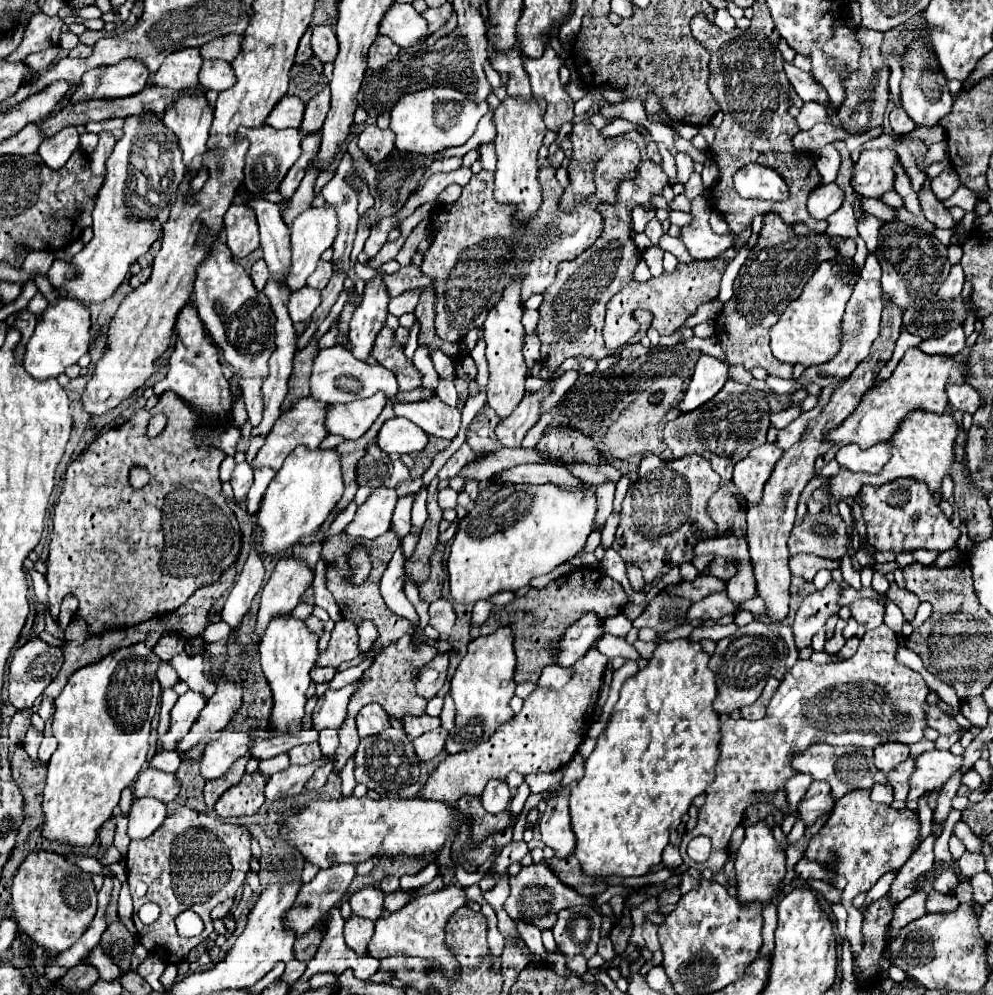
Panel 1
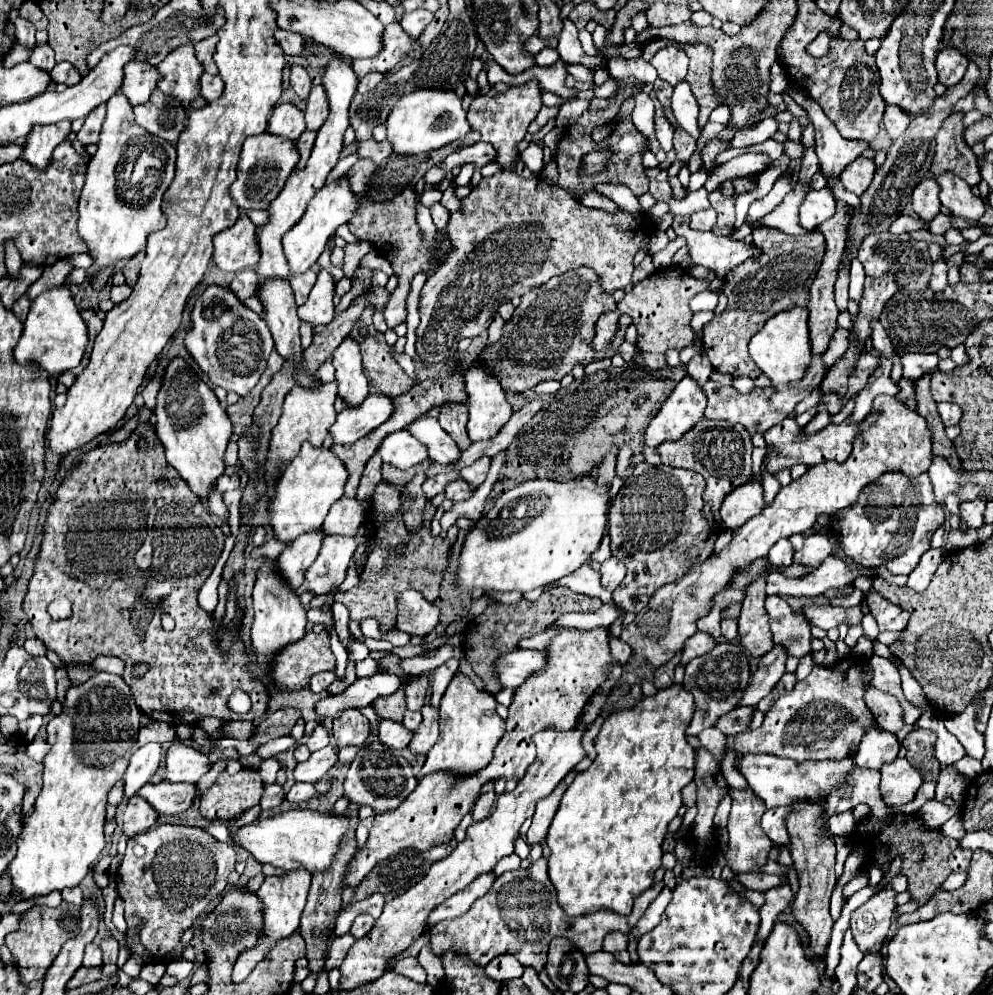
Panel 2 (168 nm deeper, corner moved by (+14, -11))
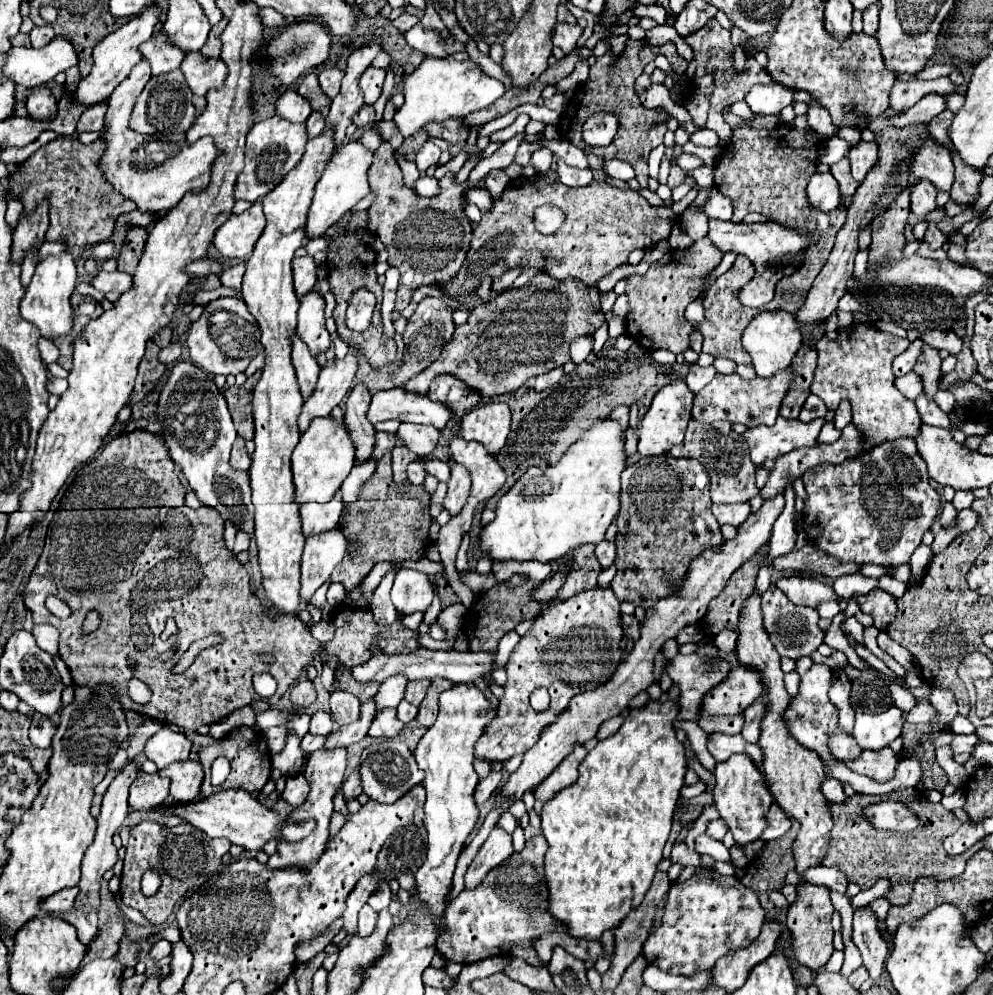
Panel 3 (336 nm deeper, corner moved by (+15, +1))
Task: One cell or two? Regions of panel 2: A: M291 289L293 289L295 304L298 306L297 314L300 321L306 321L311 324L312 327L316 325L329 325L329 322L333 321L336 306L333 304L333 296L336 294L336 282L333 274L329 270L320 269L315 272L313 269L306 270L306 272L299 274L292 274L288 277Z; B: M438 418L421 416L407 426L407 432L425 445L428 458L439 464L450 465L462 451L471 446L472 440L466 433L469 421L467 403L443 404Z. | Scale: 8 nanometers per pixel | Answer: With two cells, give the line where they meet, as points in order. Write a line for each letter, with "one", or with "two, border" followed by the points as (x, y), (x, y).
A: two, border (316, 272), (314, 284), (308, 296), (298, 307)
B: two, border (438, 418), (440, 427), (461, 451)

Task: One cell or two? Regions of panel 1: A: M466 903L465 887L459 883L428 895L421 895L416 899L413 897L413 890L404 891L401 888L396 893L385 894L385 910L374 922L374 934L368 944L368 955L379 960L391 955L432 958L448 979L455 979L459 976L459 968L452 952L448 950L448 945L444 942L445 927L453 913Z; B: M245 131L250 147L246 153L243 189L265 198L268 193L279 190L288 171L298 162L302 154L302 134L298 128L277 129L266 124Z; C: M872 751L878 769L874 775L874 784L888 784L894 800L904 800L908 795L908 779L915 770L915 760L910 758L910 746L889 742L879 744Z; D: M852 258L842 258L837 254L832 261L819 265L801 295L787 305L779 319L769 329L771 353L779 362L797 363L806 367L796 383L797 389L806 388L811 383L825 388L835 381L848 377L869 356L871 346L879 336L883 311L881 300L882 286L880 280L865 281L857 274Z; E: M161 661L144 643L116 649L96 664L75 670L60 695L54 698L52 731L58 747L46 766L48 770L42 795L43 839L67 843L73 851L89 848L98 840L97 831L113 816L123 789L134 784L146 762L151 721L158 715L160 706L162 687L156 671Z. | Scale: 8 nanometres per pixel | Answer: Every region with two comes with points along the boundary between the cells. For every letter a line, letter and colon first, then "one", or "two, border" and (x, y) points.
A: two, border (414, 898), (399, 910), (385, 910)
B: one
C: two, border (909, 758), (907, 757), (886, 772), (877, 770)
D: two, border (860, 278), (854, 283), (842, 315), (838, 350), (829, 360), (806, 367)
E: one

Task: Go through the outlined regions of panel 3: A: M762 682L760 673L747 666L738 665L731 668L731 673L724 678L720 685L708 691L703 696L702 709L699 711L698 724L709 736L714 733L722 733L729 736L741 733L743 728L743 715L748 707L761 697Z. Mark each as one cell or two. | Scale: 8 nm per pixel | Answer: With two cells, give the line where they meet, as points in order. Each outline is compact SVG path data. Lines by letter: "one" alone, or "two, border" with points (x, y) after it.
A: two, border (741, 714), (715, 714), (698, 718)

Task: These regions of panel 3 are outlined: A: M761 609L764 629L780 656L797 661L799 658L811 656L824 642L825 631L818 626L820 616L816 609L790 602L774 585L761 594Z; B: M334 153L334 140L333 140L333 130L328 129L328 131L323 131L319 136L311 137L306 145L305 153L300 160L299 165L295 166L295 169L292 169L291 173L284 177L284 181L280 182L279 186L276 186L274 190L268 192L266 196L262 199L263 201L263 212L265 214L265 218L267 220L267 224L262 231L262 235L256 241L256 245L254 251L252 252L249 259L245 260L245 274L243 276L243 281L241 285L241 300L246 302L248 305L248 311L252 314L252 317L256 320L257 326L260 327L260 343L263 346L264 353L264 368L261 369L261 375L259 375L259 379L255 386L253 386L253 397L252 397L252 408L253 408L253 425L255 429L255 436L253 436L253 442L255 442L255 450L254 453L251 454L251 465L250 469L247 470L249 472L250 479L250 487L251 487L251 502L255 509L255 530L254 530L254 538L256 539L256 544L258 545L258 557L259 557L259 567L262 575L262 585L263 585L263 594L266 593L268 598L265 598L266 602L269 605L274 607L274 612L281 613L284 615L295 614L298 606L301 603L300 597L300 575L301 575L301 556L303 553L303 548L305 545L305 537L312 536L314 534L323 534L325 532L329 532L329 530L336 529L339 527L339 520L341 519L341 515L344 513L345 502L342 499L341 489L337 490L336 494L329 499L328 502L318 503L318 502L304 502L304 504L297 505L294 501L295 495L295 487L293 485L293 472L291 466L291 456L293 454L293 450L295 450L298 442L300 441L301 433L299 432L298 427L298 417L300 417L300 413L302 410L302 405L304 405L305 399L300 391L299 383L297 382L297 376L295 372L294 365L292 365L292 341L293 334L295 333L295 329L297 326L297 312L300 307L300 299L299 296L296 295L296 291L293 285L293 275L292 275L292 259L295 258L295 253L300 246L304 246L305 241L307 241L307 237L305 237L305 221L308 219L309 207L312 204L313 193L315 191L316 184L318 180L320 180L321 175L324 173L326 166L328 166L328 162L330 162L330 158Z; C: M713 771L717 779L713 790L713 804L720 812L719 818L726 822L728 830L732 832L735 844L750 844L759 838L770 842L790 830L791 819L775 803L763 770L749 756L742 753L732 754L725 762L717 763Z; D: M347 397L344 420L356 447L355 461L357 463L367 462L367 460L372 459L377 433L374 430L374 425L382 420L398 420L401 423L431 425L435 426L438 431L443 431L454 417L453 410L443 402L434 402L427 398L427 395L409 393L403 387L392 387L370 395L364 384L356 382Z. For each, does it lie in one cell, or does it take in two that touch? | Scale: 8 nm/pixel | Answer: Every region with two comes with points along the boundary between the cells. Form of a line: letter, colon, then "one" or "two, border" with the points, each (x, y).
A: one
B: two, border (299, 505), (300, 528), (305, 536)
C: two, border (774, 802), (764, 815), (766, 826), (760, 837)
D: two, border (372, 395), (368, 403), (366, 417), (373, 425)

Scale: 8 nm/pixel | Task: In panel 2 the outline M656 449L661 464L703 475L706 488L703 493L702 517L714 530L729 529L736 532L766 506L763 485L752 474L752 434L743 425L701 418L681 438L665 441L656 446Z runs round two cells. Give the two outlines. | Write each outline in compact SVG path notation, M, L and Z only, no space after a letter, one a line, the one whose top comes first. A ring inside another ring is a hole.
M701 418L695 426L676 441L665 441L656 446L661 464L698 472L705 478L702 517L714 530L723 529L720 517L722 500L731 490L745 484L752 477L752 434L743 425L720 419Z
M752 474L748 482L737 486L736 489L726 494L720 508L723 529L736 532L750 518L759 514L766 506L763 494L763 485L755 478L755 474Z

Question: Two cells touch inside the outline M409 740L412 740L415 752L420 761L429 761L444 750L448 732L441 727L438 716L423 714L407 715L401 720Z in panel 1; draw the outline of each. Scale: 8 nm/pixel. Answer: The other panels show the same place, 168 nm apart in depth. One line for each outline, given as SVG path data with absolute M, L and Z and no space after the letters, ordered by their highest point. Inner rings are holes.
M427 714L420 716L407 715L401 721L403 724L402 730L405 731L409 740L415 740L416 737L441 726L441 720L438 719L438 716Z
M443 727L416 737L412 740L415 752L420 761L429 761L439 755L444 750L445 740L447 740L448 732Z

